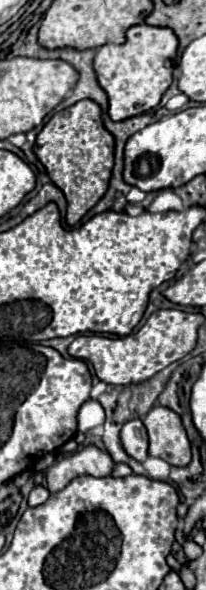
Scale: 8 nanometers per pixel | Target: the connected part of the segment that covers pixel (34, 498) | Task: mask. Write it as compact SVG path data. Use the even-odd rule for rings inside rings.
M34 487L32 493L30 493L30 497L28 497L28 505L30 505L30 507L34 507L34 505L44 505L44 503L48 501L48 497L50 497L50 493L48 493L44 487Z

